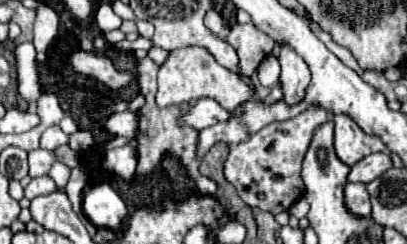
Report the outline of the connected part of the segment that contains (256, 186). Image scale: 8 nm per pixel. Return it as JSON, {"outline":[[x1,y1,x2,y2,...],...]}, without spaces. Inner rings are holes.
{"outline":[[311,105,297,117,267,125,265,129,253,133,247,141,231,147,225,161,225,177,251,209,259,207,277,215,287,211,303,195,305,187,301,181,301,163,315,129,325,121,329,121,329,113,319,105]]}

